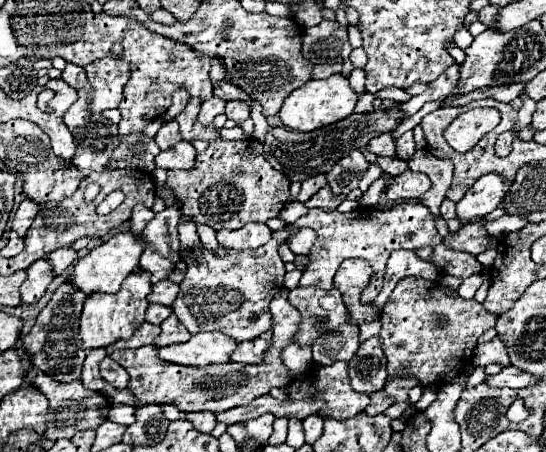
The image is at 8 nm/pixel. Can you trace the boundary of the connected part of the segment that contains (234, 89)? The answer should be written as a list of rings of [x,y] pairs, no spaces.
[[[221,81],[221,83],[213,85],[213,93],[215,93],[217,97],[225,99],[225,101],[231,101],[231,99],[243,99],[243,101],[247,101],[247,103],[251,105],[249,95],[247,95],[245,91],[241,91],[237,85],[231,85],[231,83],[227,83],[227,81]]]

